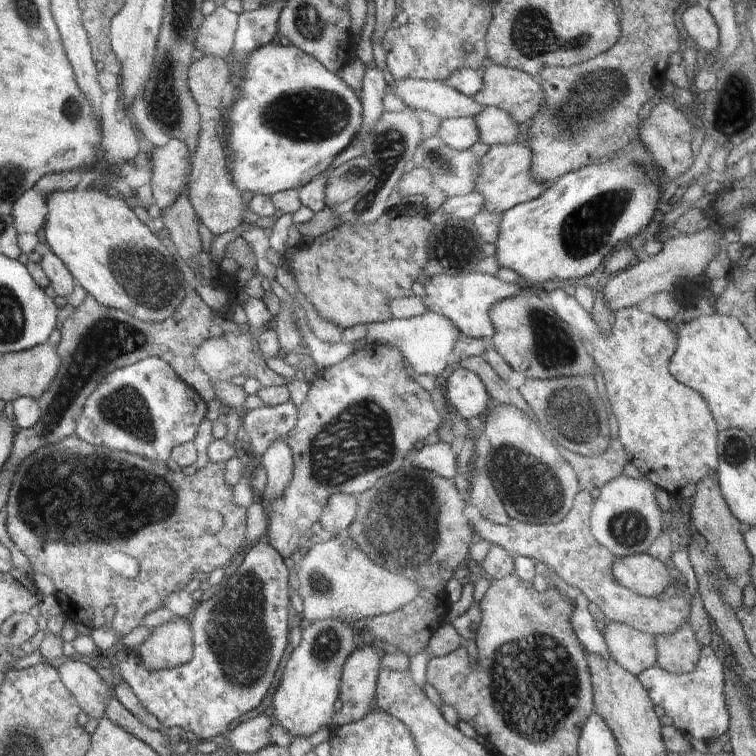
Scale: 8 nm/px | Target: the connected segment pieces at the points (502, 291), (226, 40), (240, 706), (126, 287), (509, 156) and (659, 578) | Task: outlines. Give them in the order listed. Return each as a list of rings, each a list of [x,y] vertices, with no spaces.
[[[473,271],[466,275],[445,276],[435,275],[426,285],[426,296],[423,297],[423,304],[427,311],[446,316],[456,327],[460,333],[468,337],[477,338],[493,338],[495,329],[491,322],[489,311],[493,305],[496,305],[500,300],[509,298],[517,294],[529,293],[527,288],[522,287],[517,283],[504,283],[492,275],[484,275]]]
[[[225,7],[216,8],[213,14],[206,16],[196,38],[196,49],[202,50],[204,55],[213,55],[229,61],[234,47],[234,34],[239,16]]]
[[[263,539],[246,552],[242,564],[226,585],[210,600],[203,598],[196,606],[193,618],[189,620],[193,634],[193,658],[187,664],[162,671],[148,671],[140,656],[130,648],[115,654],[118,675],[136,694],[145,710],[158,718],[161,729],[182,728],[208,742],[213,736],[225,733],[228,725],[262,703],[289,643],[288,613],[292,591],[288,576],[289,570],[282,556]]]
[[[90,186],[84,188],[84,190],[58,190],[57,192],[50,194],[45,202],[48,208],[47,220],[45,221],[46,226],[44,226],[47,245],[52,250],[52,253],[56,254],[56,256],[60,258],[60,261],[68,268],[70,275],[75,279],[76,283],[82,287],[87,294],[90,294],[101,306],[129,313],[131,316],[134,316],[143,322],[163,322],[166,318],[172,317],[176,313],[178,306],[180,306],[185,298],[186,292],[179,266],[173,258],[173,253],[170,251],[168,243],[159,240],[150,227],[137,218],[132,208],[130,208],[124,200],[110,197],[106,192],[96,190],[96,188]]]
[[[521,139],[513,144],[493,145],[484,157],[479,158],[475,191],[480,192],[484,198],[482,210],[502,215],[514,206],[536,199],[545,192],[548,185],[536,182],[529,174],[530,160],[530,148]]]
[[[647,553],[614,558],[611,574],[615,582],[638,595],[657,597],[673,581],[669,565]]]

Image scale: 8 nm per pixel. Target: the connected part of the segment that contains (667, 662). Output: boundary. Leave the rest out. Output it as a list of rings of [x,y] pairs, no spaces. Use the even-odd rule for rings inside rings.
[[[690,623],[676,633],[656,635],[657,665],[674,675],[691,674],[696,670],[701,646]]]

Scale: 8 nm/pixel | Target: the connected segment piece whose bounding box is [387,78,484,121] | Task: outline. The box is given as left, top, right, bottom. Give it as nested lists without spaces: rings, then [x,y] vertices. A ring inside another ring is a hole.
[[[408,78],[394,82],[387,89],[402,98],[408,106],[426,110],[440,121],[455,117],[475,118],[484,110],[482,104],[441,81]]]

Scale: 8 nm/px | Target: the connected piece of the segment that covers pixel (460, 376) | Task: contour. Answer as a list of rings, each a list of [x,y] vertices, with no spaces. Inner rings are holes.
[[[456,368],[445,382],[444,396],[463,419],[484,417],[493,404],[480,378],[470,370]]]

